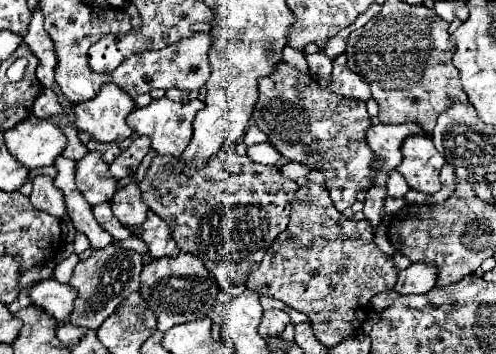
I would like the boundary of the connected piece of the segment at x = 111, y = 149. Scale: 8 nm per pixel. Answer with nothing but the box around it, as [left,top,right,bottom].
[87,138,121,164]

